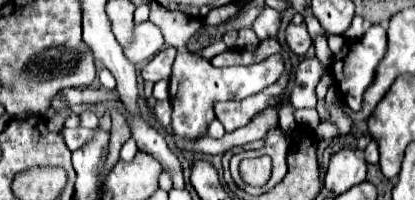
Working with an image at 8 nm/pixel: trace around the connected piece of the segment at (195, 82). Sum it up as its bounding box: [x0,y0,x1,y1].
[158,16,284,140]

